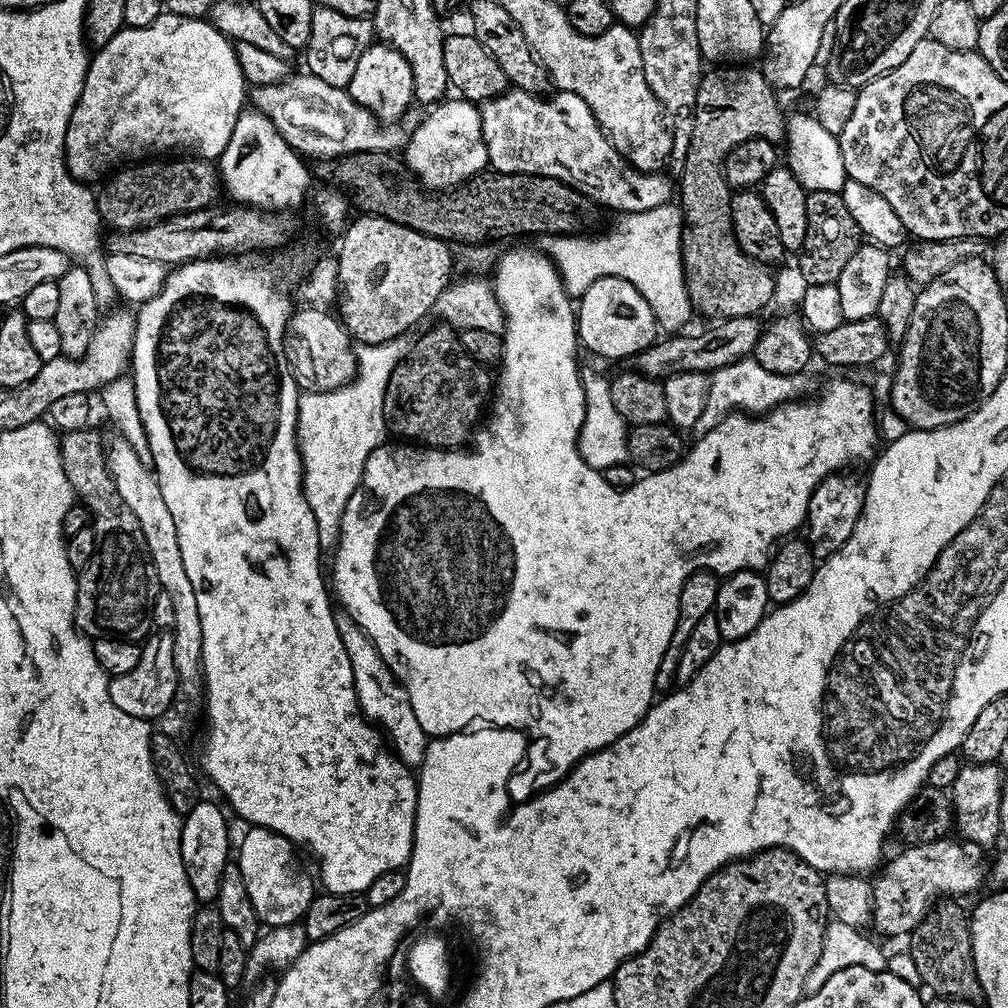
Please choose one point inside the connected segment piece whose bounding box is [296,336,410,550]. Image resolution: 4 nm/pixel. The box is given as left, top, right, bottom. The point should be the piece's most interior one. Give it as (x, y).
(336, 431)

